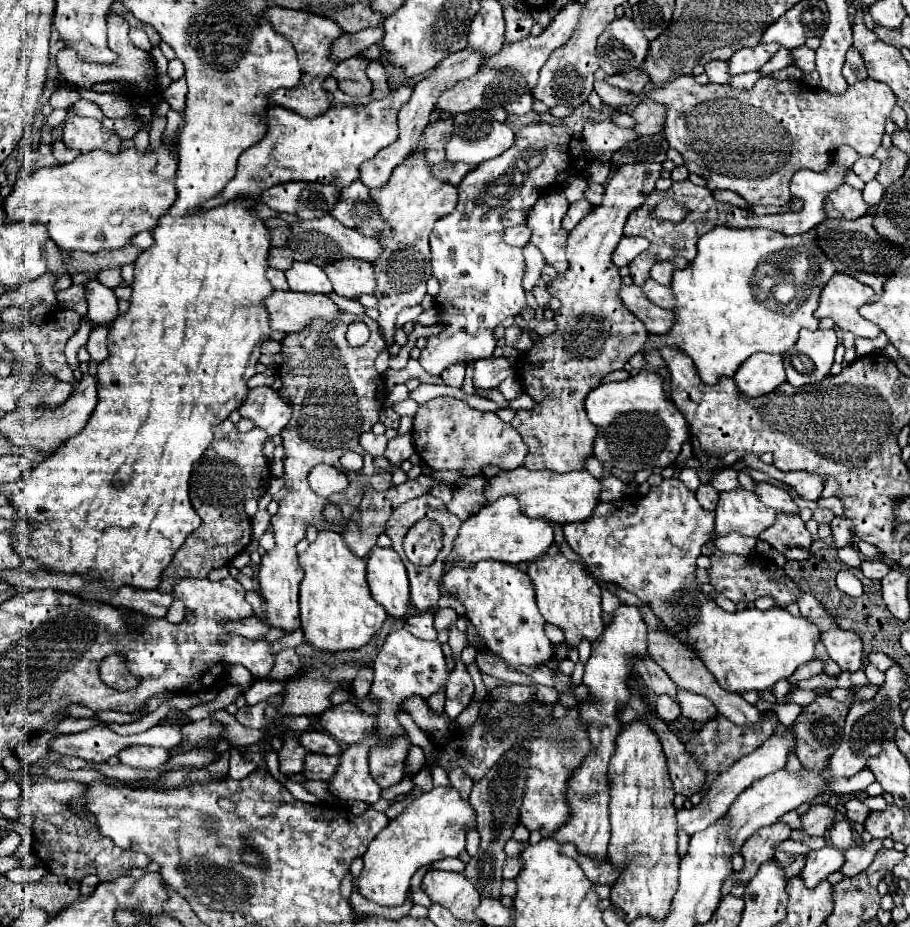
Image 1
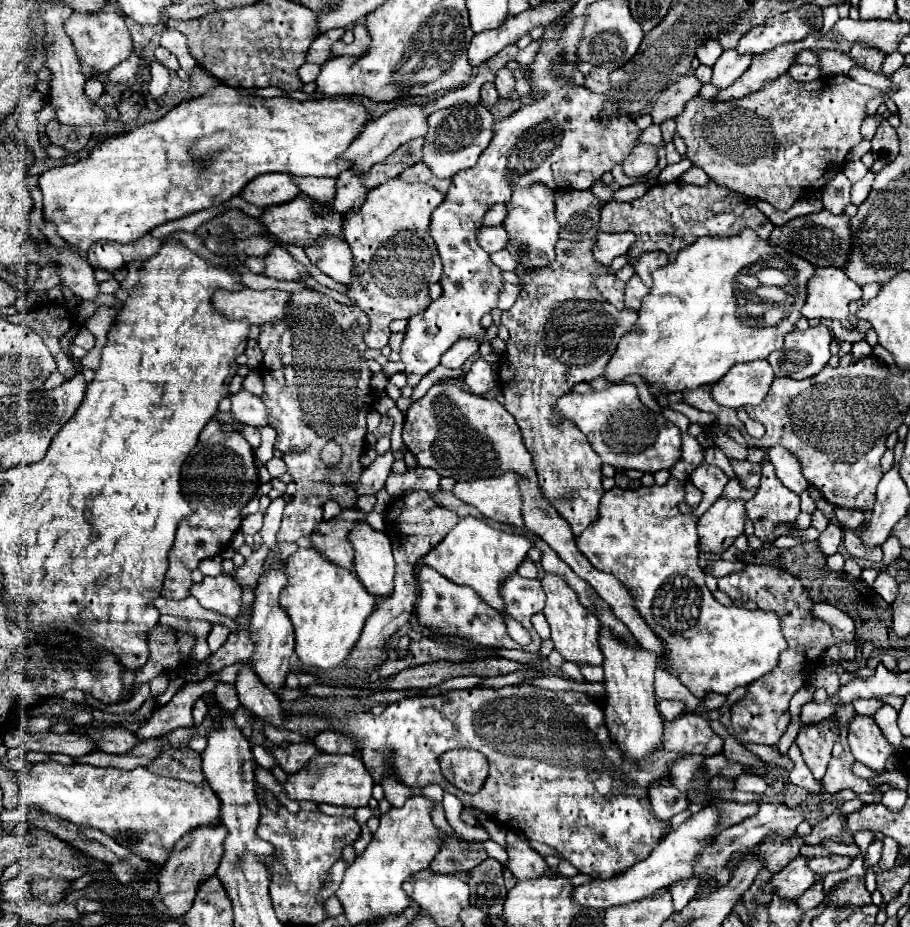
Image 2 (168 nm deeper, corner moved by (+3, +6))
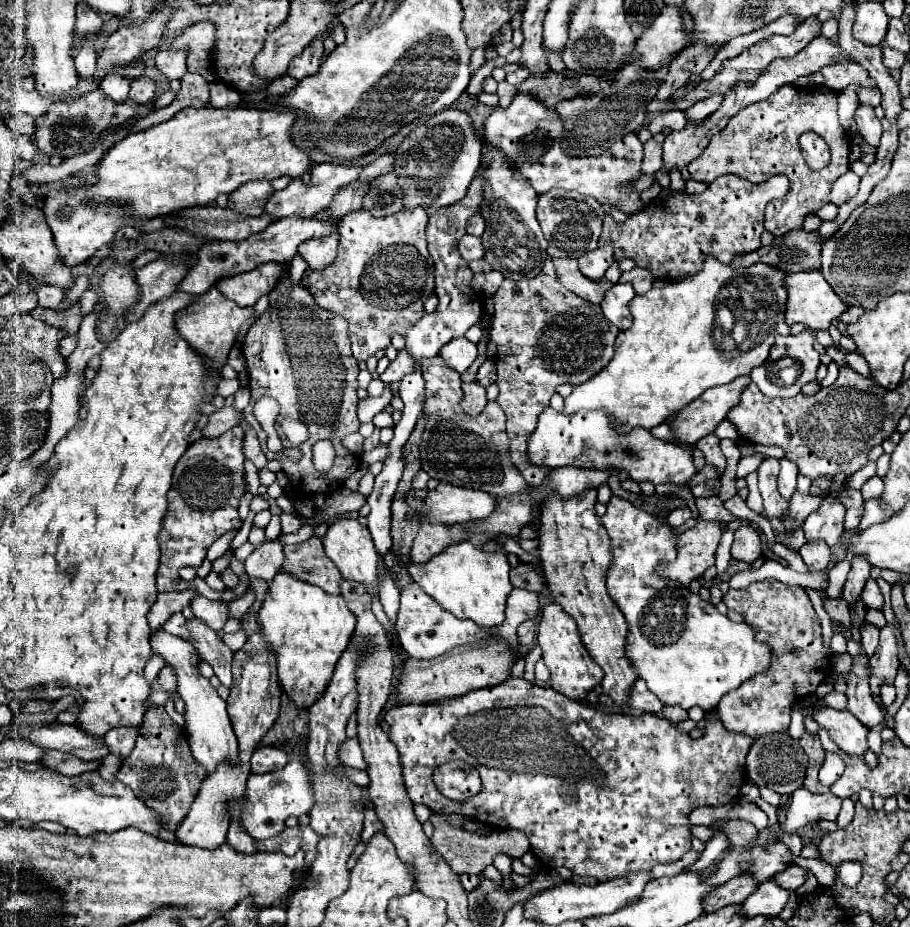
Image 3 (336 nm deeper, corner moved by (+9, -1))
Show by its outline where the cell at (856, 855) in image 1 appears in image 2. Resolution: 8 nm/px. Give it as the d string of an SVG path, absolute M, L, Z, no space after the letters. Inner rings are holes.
M832 856L832 858L808 858L808 868L810 868L814 874L826 876L828 872L838 872L838 870L848 868L848 864L850 864L850 862L852 862L852 858L846 858L846 856Z

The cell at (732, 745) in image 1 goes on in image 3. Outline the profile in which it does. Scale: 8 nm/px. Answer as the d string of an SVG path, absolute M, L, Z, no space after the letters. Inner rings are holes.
M774 579L758 581L748 589L728 589L722 599L728 609L744 615L744 621L758 629L760 641L772 647L772 665L766 673L756 675L742 683L736 691L728 693L722 703L718 703L718 713L722 725L728 731L744 733L752 739L770 733L788 731L790 709L800 699L800 695L814 693L818 683L828 679L828 653L822 643L822 631L818 615L802 587L792 587Z

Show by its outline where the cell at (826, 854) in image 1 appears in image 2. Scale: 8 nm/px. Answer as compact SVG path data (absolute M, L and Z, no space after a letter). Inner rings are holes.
M798 856L796 860L792 860L784 868L784 872L778 872L776 876L772 876L772 880L764 888L764 892L772 892L772 894L776 894L776 896L780 896L784 900L796 900L812 884L814 884L814 874L808 872L806 858Z

